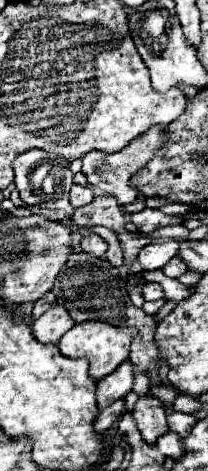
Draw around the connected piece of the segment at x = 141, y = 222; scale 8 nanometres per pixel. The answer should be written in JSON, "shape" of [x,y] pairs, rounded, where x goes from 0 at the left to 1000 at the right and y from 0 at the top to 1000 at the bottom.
{"shape":[[[702,439],[673,452],[644,452],[635,456],[635,473],[673,486],[673,495],[721,499],[721,495],[740,495],[769,482],[875,473],[875,461],[865,456],[798,456],[769,444],[712,444]]]}

